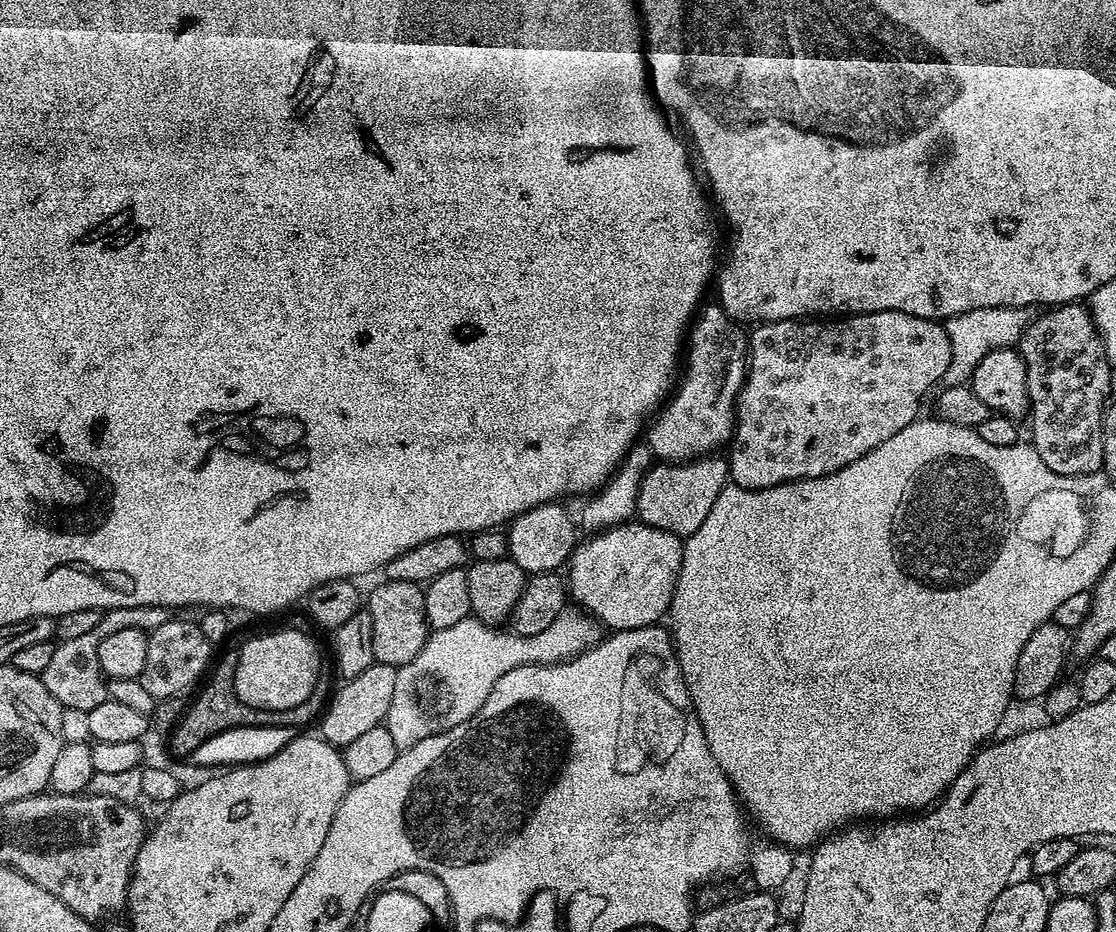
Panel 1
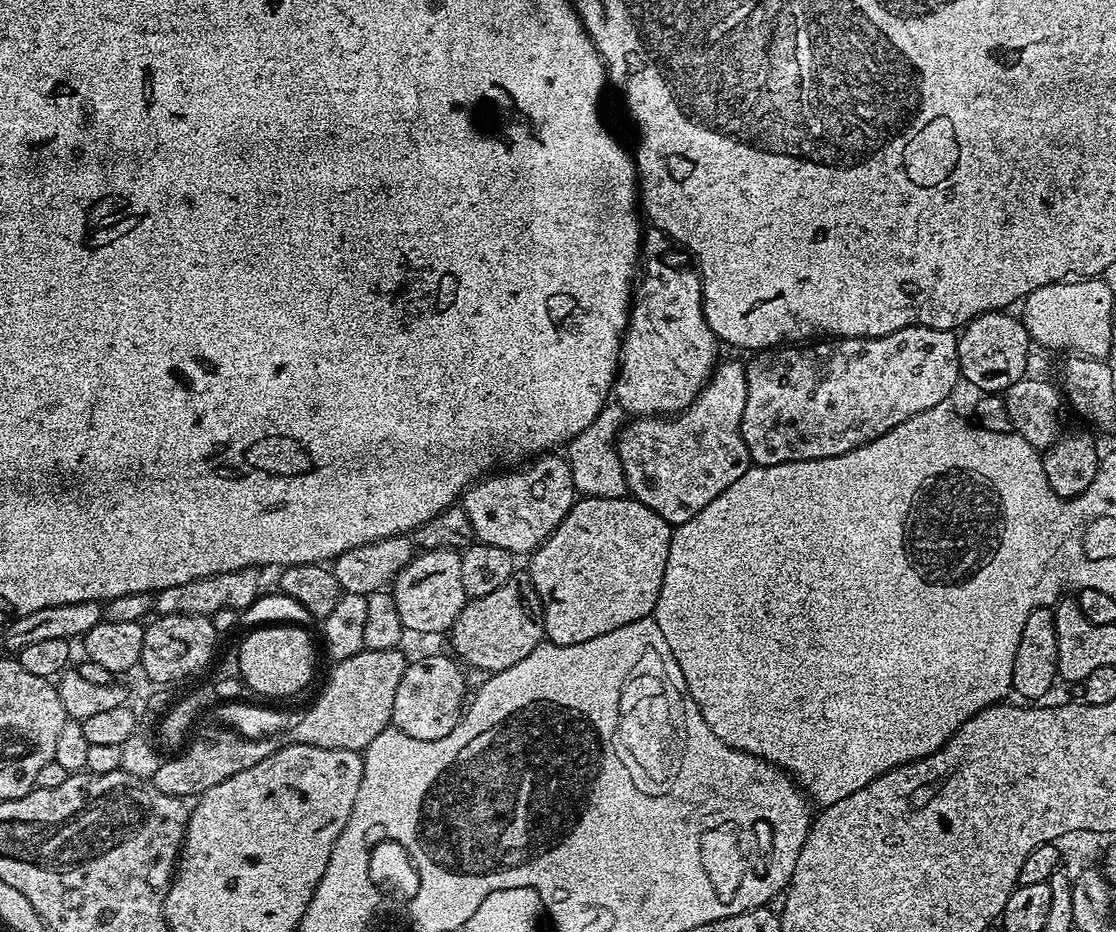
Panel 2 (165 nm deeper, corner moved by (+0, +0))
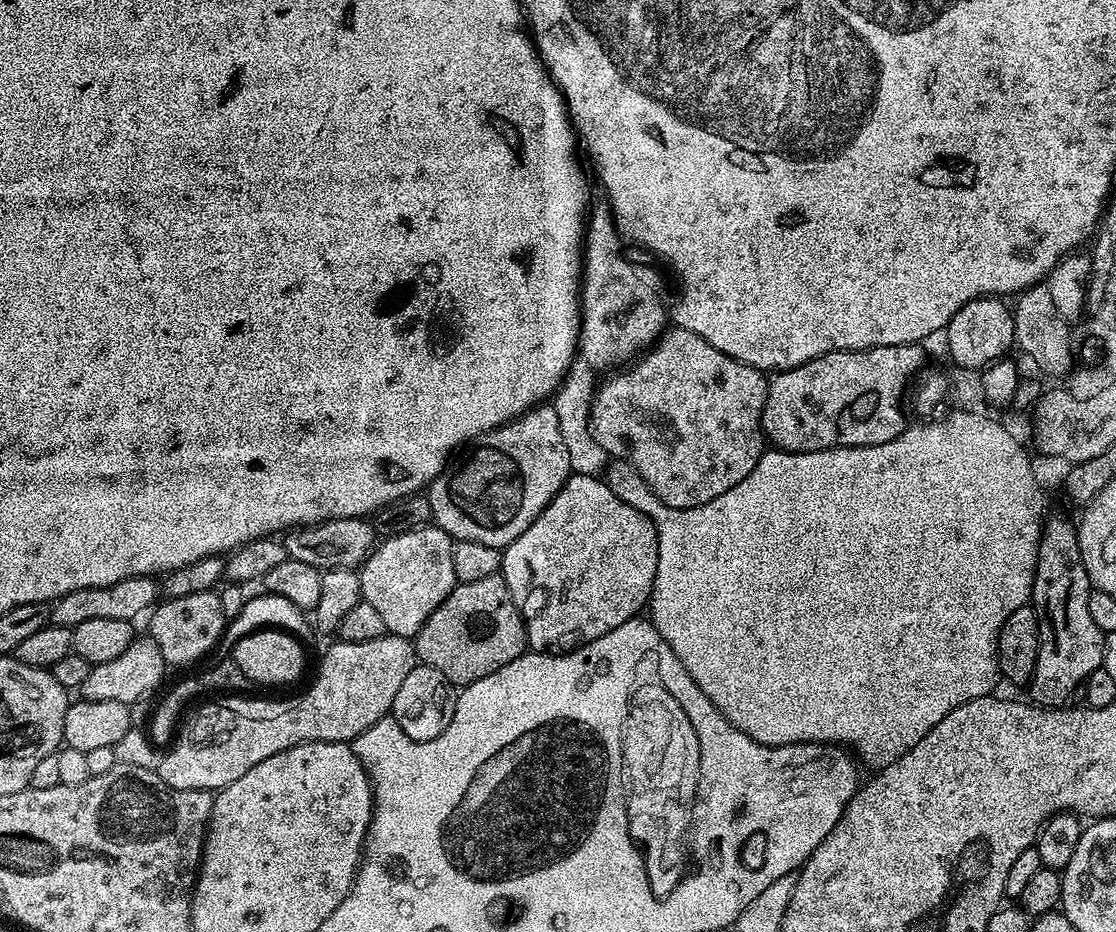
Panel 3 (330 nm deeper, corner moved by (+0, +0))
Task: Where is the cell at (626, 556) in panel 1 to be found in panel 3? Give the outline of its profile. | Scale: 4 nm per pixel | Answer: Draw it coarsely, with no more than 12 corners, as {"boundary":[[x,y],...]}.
{"boundary":[[575,474],[502,552],[528,648],[637,619],[652,519]]}

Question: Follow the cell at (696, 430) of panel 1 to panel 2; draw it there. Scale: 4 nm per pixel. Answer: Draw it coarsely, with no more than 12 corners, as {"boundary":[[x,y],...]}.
{"boundary":[[699,271],[642,275],[620,341],[614,400],[629,417],[690,407],[721,359]]}

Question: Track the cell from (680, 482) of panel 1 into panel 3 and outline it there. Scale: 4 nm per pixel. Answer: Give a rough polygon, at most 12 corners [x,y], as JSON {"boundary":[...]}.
{"boundary":[[669,327],[592,433],[666,506],[738,486],[769,377]]}

